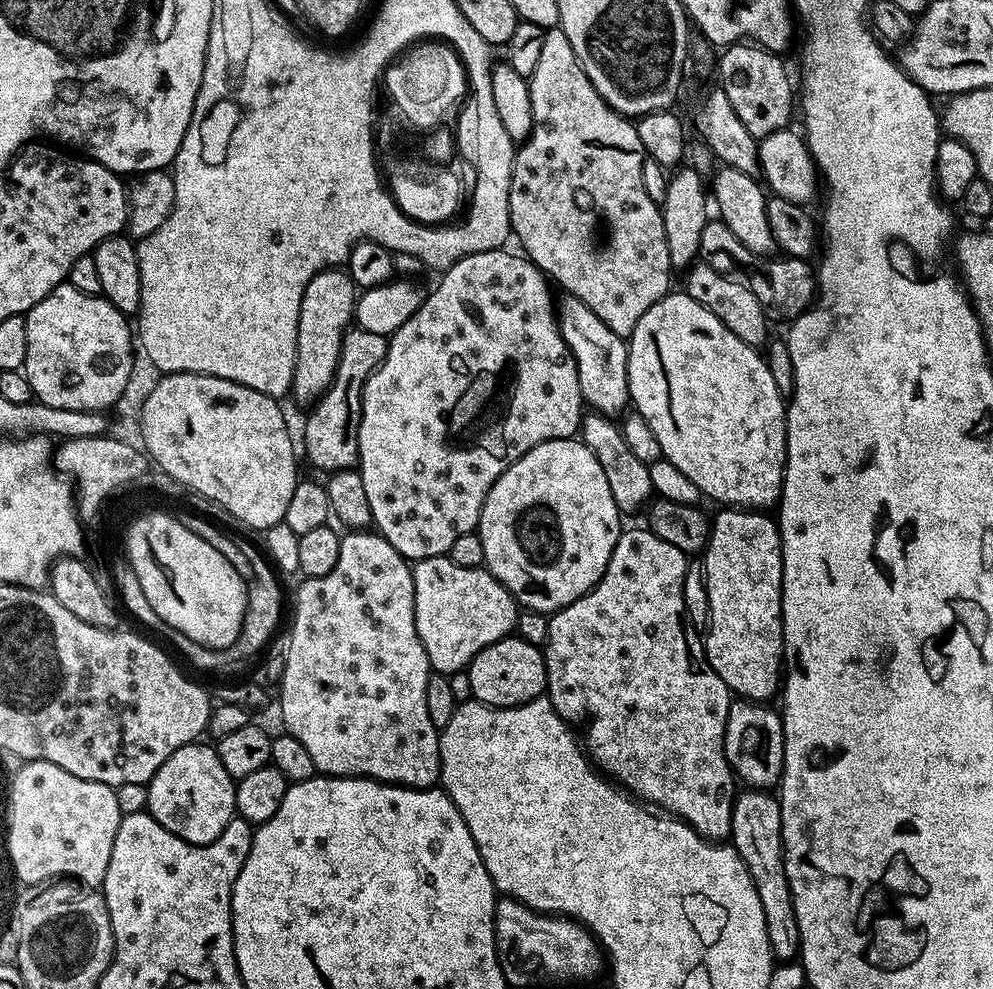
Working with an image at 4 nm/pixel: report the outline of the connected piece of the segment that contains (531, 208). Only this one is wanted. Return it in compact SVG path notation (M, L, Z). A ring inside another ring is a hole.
M559 26L545 31L538 66L534 66L534 74L530 77L528 85L532 107L532 133L517 147L512 167L510 202L508 203L512 232L515 239L517 236L521 246L524 247L521 248L523 255L527 256L545 276L551 278L555 283L557 280L564 287L563 291L567 295L578 298L583 304L590 306L590 310L594 310L594 314L598 314L598 318L602 318L602 322L606 322L606 326L610 326L614 334L625 338L631 337L634 326L638 326L638 318L642 318L642 314L646 314L650 306L654 306L662 297L668 295L670 291L668 283L671 282L672 275L674 275L670 262L670 250L666 246L666 230L660 213L661 205L652 201L650 194L646 194L646 186L642 186L642 166L646 153L642 142L639 141L636 124L629 117L619 116L601 98L598 90L594 90L594 82L586 78L586 70L582 70L574 54L574 46L570 46L570 38L566 38L566 34Z

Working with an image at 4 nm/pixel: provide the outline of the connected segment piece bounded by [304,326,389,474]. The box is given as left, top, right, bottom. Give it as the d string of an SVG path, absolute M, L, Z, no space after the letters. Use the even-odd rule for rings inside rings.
M359 326L349 327L338 358L332 385L316 401L308 421L304 424L304 452L308 460L324 474L331 474L343 468L356 468L358 454L358 430L360 429L360 402L364 395L364 384L384 361L388 352L389 337L370 334L370 330Z

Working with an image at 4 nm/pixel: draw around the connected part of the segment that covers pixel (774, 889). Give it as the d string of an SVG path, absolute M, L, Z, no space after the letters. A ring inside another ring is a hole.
M748 788L741 791L732 801L730 843L742 858L742 862L758 890L758 898L762 898L762 914L766 914L766 934L770 938L770 950L773 957L780 962L795 961L800 954L800 931L798 930L798 918L794 910L794 898L790 890L790 882L786 878L784 843L782 842L782 810L779 799L771 791Z

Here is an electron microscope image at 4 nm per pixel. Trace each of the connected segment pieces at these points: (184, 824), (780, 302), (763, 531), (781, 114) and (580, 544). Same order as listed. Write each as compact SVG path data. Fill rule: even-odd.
M204 743L187 744L174 750L174 754L170 754L170 758L166 758L162 766L158 766L154 778L147 783L148 807L146 811L162 826L166 826L170 834L182 838L187 844L214 842L236 815L236 780L226 770L226 766L222 766L222 758L218 758L215 747L211 743L208 743L209 745Z
M709 219L708 225L702 230L699 259L705 264L720 268L727 256L730 263L737 264L745 272L743 275L748 288L754 290L754 298L758 298L765 316L773 321L791 322L812 306L817 287L816 273L809 261L783 254L751 252L749 248L742 246L742 242L738 242L738 238L734 238L734 234L730 234L730 226L726 226L723 220Z
M735 506L725 507L710 520L708 544L702 553L704 559L704 592L708 595L708 612L712 617L708 620L708 633L703 633L704 653L710 666L726 682L729 692L745 700L771 701L771 696L781 691L782 665L784 664L784 615L782 614L782 586L784 585L784 559L780 556L780 529L777 521L772 520L760 510L745 510Z
M737 42L731 46L725 47L723 49L724 52L719 53L718 56L718 64L720 60L720 80L718 80L719 87L724 89L724 93L726 94L726 98L730 98L730 106L734 106L734 114L738 114L738 118L742 118L742 126L746 126L746 130L750 130L750 134L757 138L763 138L765 136L769 136L770 134L774 134L778 130L782 130L783 128L789 127L790 121L788 119L792 116L792 84L794 88L794 80L788 77L788 72L784 69L784 64L780 61L781 57L777 55L775 52L770 52L766 48L761 48L751 42Z
M579 439L551 440L534 446L522 458L518 458L501 476L492 484L492 488L486 494L484 505L480 511L480 523L478 534L482 538L482 554L484 555L483 567L487 568L489 574L498 578L506 590L516 599L521 609L533 608L545 614L560 611L568 604L573 604L579 596L585 596L592 590L602 578L606 566L610 562L610 554L618 542L622 525L620 525L622 513L619 506L614 502L614 494L610 494L610 482L606 482L606 470L598 463L598 458Z

